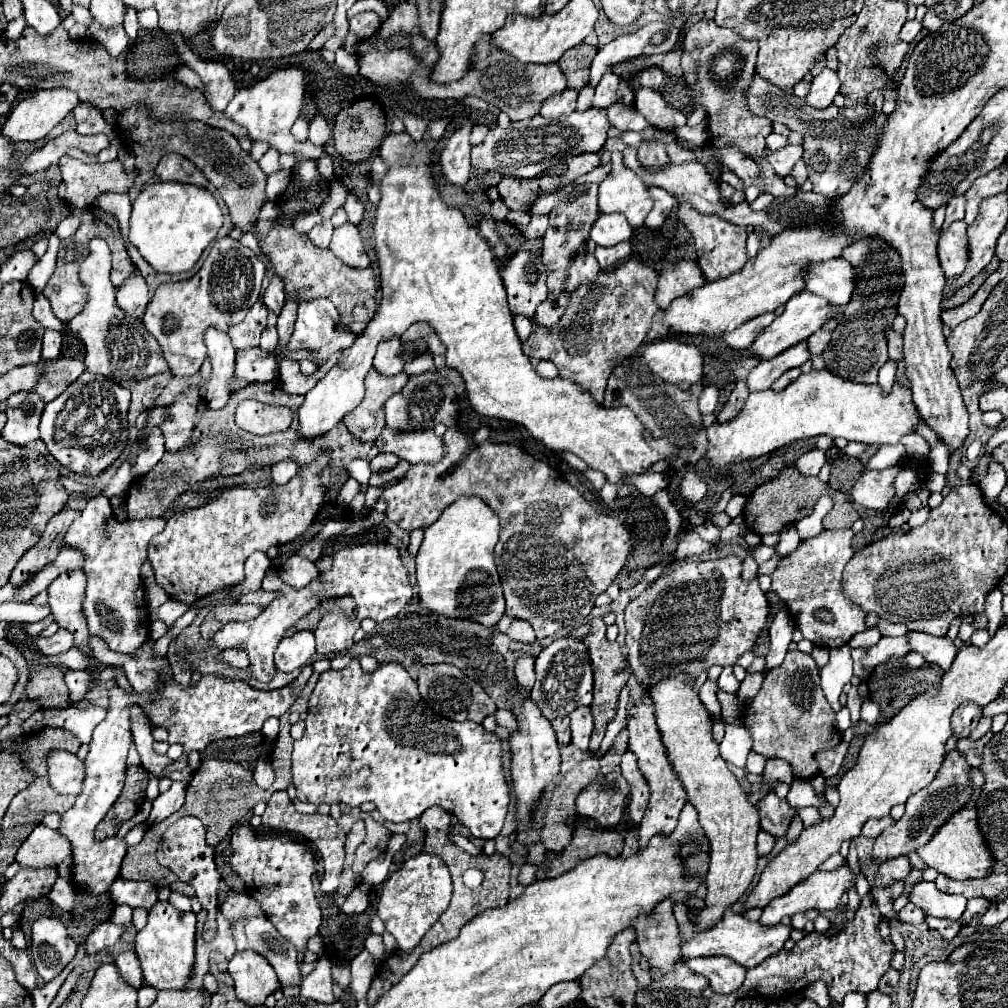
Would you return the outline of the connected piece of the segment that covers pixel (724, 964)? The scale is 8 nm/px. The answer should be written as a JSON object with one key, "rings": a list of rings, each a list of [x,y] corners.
{"rings":[[[708,956],[708,958],[690,958],[686,964],[708,978],[710,986],[718,994],[730,994],[740,988],[746,976],[746,968],[726,956]]]}

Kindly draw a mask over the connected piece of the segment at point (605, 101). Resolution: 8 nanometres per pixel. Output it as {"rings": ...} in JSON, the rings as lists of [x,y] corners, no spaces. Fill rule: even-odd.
{"rings":[[[606,72],[602,76],[602,80],[596,86],[596,94],[592,98],[592,106],[594,108],[608,108],[616,102],[616,92],[618,92],[618,84],[620,78],[614,72]]]}

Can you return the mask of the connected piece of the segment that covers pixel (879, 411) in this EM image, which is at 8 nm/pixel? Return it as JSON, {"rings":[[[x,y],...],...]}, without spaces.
{"rings":[[[812,370],[800,374],[782,392],[750,392],[738,418],[730,424],[714,424],[708,428],[710,446],[706,460],[724,472],[732,462],[758,458],[796,440],[820,434],[876,446],[898,444],[902,436],[914,434],[922,422],[922,416],[918,416],[918,410],[914,408],[910,388],[900,380],[896,380],[886,394],[880,384],[856,384],[838,378],[828,370]]]}

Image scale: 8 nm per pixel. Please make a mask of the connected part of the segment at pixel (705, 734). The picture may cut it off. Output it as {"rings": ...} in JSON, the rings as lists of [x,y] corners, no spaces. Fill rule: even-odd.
{"rings":[[[676,676],[658,682],[650,694],[654,700],[654,714],[668,758],[686,788],[688,802],[696,806],[700,826],[712,844],[710,872],[706,876],[706,910],[700,910],[698,916],[700,928],[710,928],[710,924],[720,920],[724,910],[728,910],[744,896],[754,880],[758,862],[756,834],[760,830],[760,824],[758,810],[748,802],[748,794],[738,784],[736,776],[728,770],[724,758],[718,752],[718,744],[712,740],[710,714],[702,706],[698,692],[692,690],[692,684],[694,682],[686,676]]]}

